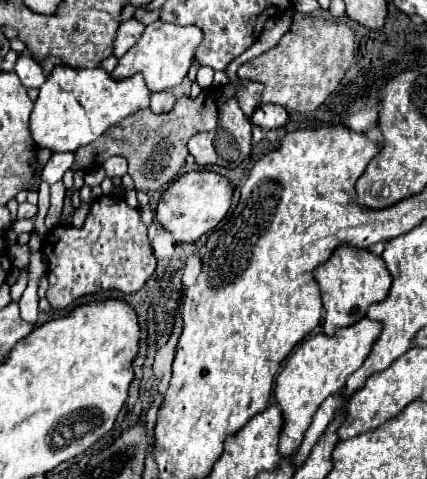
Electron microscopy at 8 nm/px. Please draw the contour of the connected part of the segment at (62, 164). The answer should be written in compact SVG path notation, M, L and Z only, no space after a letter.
M67 152L67 153L55 153L45 165L45 169L43 169L43 175L41 175L41 179L45 181L45 183L49 183L49 185L53 185L53 183L57 183L61 177L63 177L63 173L67 171L67 169L71 168L75 157L75 152Z

